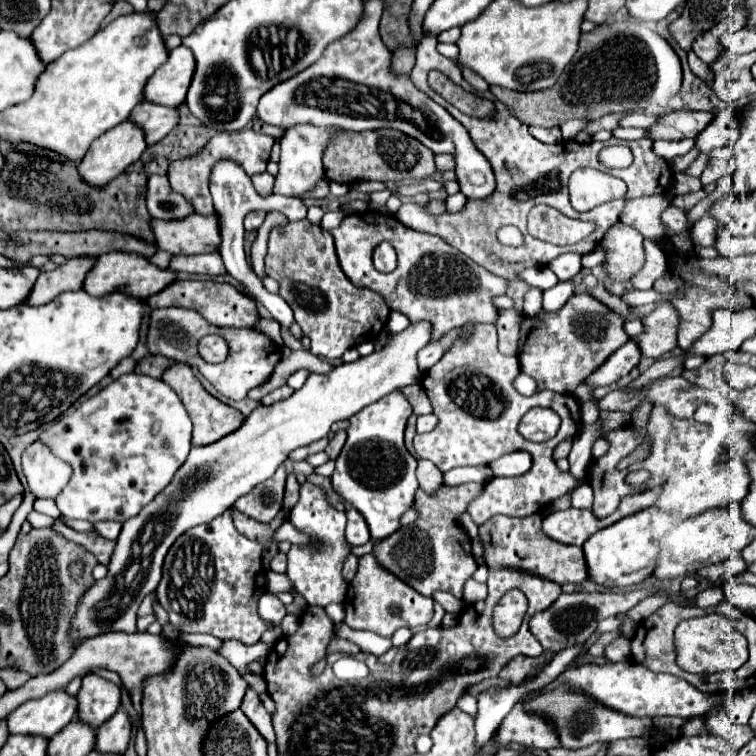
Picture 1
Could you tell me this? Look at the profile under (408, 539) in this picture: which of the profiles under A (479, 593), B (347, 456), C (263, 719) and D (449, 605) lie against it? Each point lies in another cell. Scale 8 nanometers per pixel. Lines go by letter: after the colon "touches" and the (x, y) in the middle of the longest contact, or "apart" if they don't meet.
A: touches (463, 587)
B: touches (388, 535)
C: apart
D: touches (449, 593)

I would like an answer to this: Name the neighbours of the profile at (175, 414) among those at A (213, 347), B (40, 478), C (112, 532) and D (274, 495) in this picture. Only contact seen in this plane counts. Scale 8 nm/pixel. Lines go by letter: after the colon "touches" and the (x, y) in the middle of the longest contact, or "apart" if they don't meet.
A: apart
B: touches (61, 459)
C: touches (109, 520)
D: apart

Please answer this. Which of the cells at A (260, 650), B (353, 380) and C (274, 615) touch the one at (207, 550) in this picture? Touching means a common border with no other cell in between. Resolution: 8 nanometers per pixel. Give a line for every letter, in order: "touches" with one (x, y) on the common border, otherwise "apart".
A: touches (241, 642)
B: touches (178, 537)
C: touches (257, 610)

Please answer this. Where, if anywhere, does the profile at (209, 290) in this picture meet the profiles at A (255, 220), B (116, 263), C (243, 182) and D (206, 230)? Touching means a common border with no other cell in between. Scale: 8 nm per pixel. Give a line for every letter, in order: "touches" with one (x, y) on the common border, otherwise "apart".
A: apart
B: touches (162, 289)
C: touches (249, 296)
D: apart

